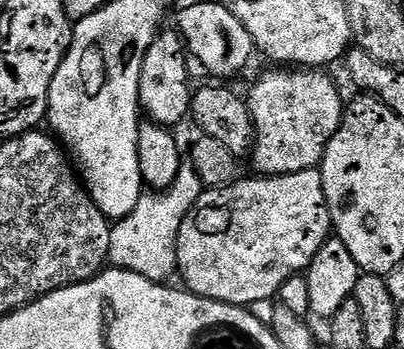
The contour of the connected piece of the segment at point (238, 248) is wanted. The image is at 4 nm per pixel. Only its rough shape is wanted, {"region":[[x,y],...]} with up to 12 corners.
{"region":[[320,169],[206,189],[177,237],[184,289],[256,307],[333,221]]}

